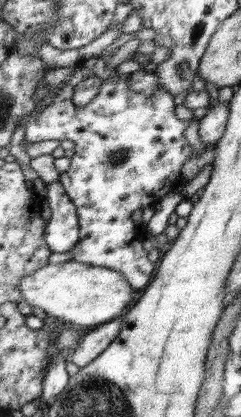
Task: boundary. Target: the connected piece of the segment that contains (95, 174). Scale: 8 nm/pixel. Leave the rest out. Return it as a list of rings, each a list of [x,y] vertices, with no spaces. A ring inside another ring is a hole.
[[[99,58],[92,69],[85,67],[83,64],[70,66],[70,67],[58,67],[53,70],[49,70],[46,72],[44,76],[44,80],[42,80],[41,84],[38,84],[38,91],[34,94],[34,101],[36,101],[36,105],[46,96],[48,95],[53,88],[58,87],[58,90],[55,91],[55,98],[53,101],[47,105],[43,110],[40,110],[39,113],[34,113],[28,116],[22,116],[18,125],[25,127],[25,143],[35,143],[38,141],[45,140],[72,140],[76,145],[74,150],[74,156],[72,156],[72,164],[67,172],[61,174],[59,182],[61,186],[65,189],[66,195],[71,199],[73,204],[76,206],[78,212],[78,223],[81,229],[81,240],[78,242],[77,246],[73,248],[72,251],[68,252],[72,255],[72,259],[74,261],[82,261],[84,264],[89,265],[98,265],[104,268],[112,268],[114,270],[118,270],[118,272],[122,273],[122,276],[126,276],[126,280],[130,282],[130,286],[132,288],[136,288],[136,290],[140,288],[144,288],[144,286],[148,286],[150,281],[152,280],[152,276],[154,276],[154,270],[156,270],[156,266],[154,266],[154,262],[150,262],[148,258],[146,258],[146,250],[140,246],[140,244],[136,244],[138,240],[134,240],[136,238],[136,224],[132,222],[132,212],[136,212],[136,210],[146,209],[146,206],[152,207],[156,205],[158,200],[161,200],[174,186],[176,186],[176,182],[178,182],[178,176],[180,176],[180,168],[182,168],[182,164],[188,160],[188,158],[192,158],[192,146],[188,143],[185,136],[185,129],[187,126],[193,123],[193,121],[197,121],[199,123],[198,118],[192,118],[192,120],[178,120],[176,118],[176,114],[174,114],[174,100],[172,100],[172,94],[170,92],[166,92],[164,88],[157,87],[155,90],[151,92],[132,92],[130,88],[128,88],[128,75],[130,74],[118,74],[116,68],[107,69],[108,59],[110,58]],[[92,76],[98,76],[98,78],[102,78],[102,85],[100,86],[100,91],[96,94],[96,97],[90,101],[90,103],[85,106],[78,107],[76,104],[72,102],[72,96],[74,96],[74,88],[80,84],[80,81],[86,80],[86,78],[90,78]]]

